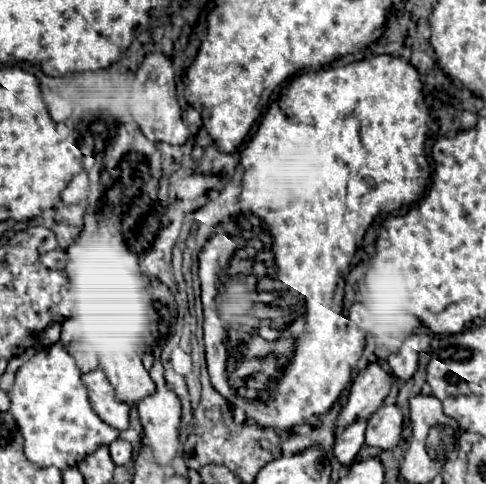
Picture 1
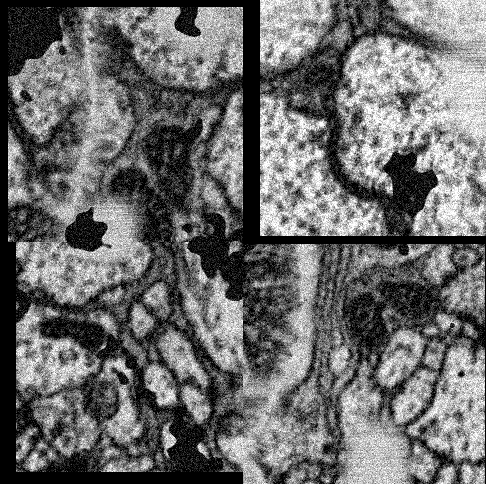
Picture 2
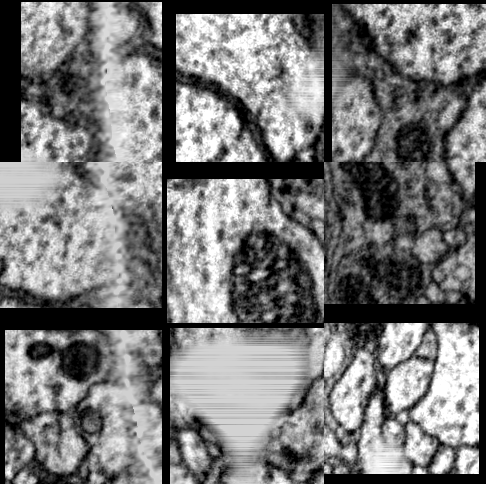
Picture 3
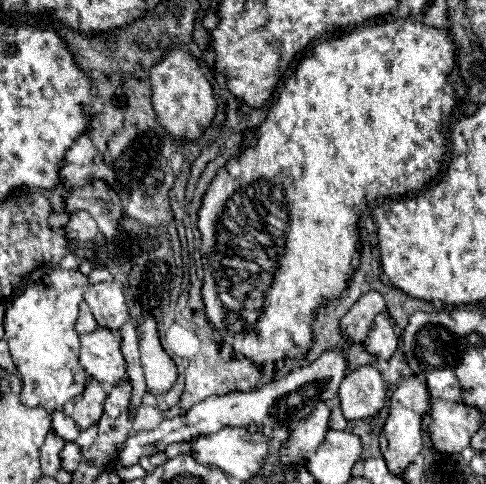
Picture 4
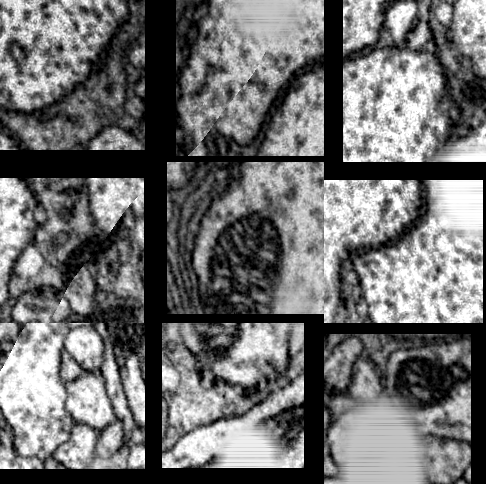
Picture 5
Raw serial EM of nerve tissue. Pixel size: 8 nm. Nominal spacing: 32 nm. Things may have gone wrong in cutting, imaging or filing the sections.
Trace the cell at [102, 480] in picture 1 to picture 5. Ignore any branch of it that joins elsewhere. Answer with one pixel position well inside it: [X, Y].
[77, 454]

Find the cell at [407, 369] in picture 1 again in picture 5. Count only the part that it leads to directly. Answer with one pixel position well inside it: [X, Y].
[367, 386]

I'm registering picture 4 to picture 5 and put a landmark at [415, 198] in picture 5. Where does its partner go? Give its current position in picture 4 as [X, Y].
[439, 153]

